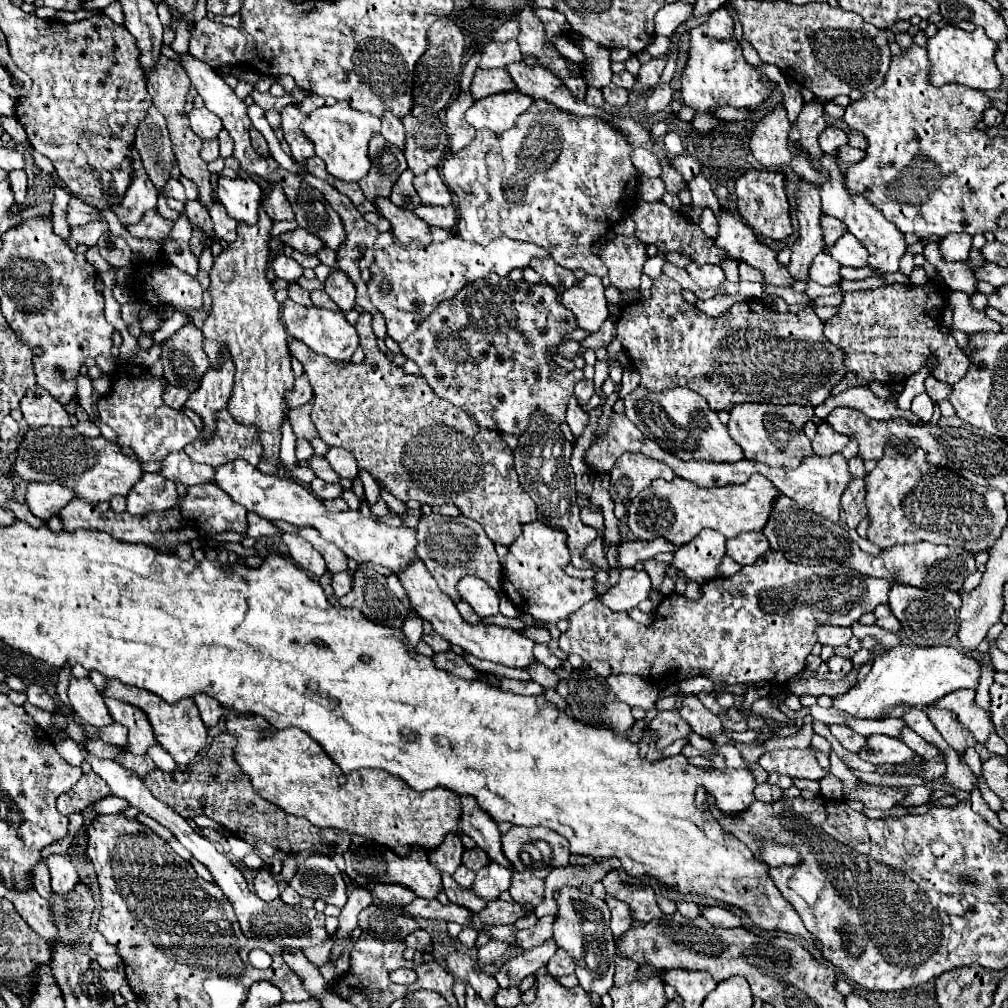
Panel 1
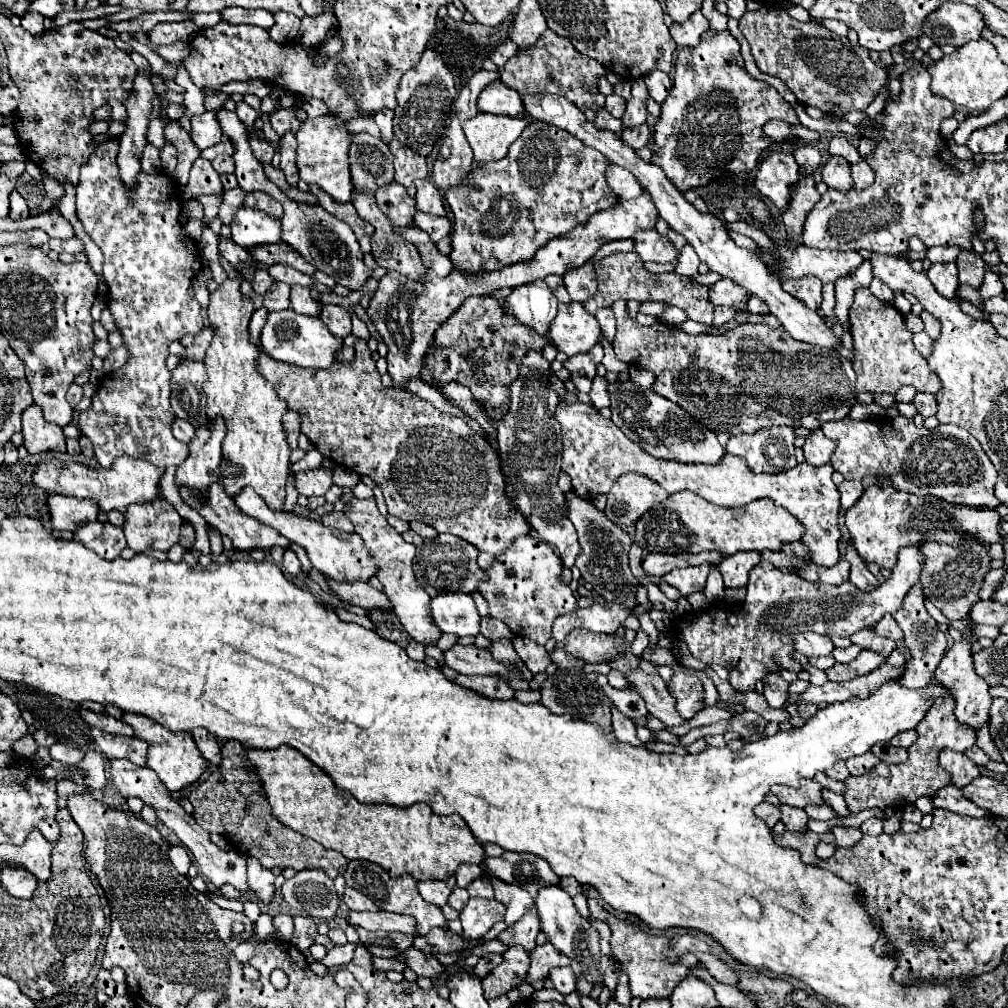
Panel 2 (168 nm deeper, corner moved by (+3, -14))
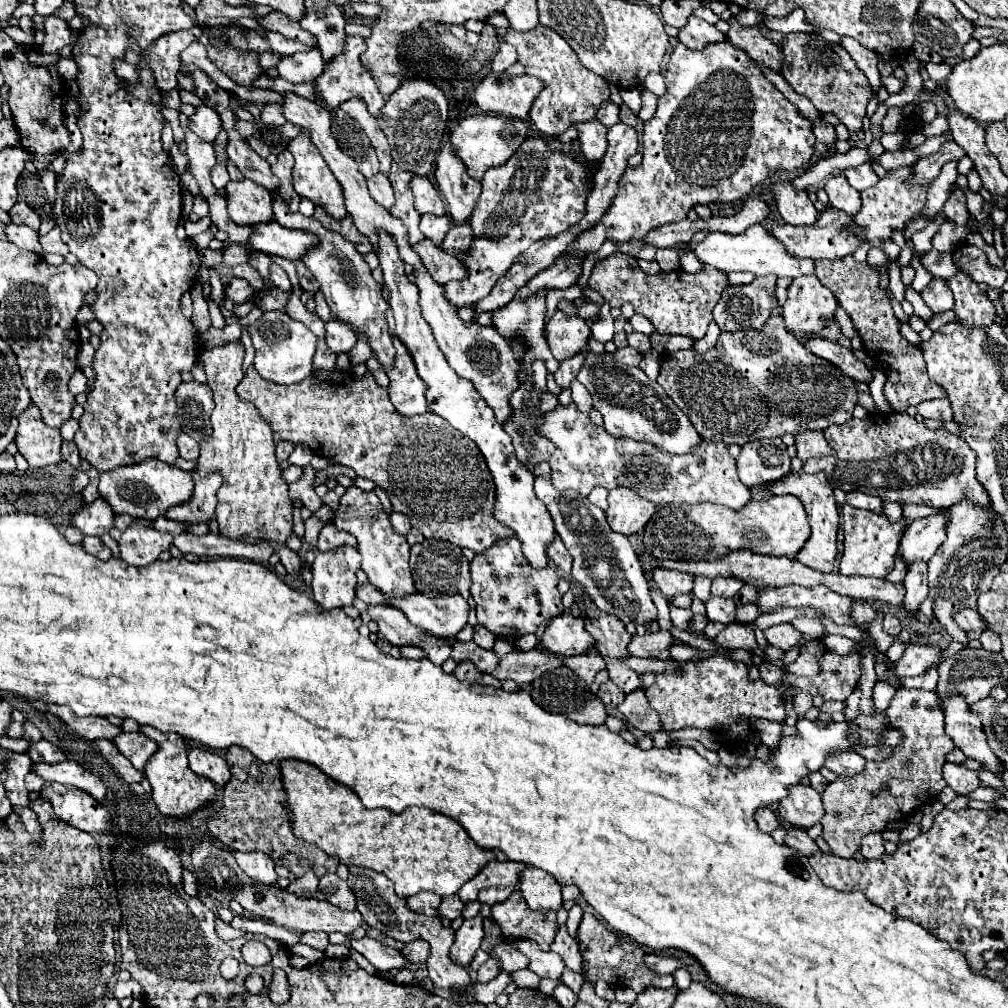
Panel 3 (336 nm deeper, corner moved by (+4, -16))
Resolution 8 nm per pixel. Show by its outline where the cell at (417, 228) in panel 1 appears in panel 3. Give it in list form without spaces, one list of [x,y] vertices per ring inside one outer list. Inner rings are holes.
[[[423,240],[413,246],[413,250],[421,256],[427,272],[433,276],[437,284],[447,284],[451,280],[463,280],[467,278],[467,268],[451,254],[443,252],[439,246],[435,246],[431,240]]]

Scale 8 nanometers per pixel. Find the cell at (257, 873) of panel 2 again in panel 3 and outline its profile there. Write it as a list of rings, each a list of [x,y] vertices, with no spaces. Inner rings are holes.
[[[233,852],[237,864],[247,872],[247,876],[263,882],[263,884],[275,884],[277,874],[275,874],[275,864],[273,860],[263,854],[263,852]]]

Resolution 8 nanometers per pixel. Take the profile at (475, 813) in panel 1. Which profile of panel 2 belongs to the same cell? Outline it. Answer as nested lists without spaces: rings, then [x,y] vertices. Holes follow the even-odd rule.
[[[490,878],[490,882],[492,882],[492,886],[494,886],[494,896],[502,902],[502,904],[506,904],[506,916],[504,916],[504,920],[508,922],[508,924],[514,924],[514,922],[518,922],[520,918],[522,918],[522,914],[528,910],[528,908],[532,908],[534,906],[534,900],[532,900],[532,896],[528,894],[528,892],[524,892],[520,886],[516,886],[516,884],[508,884],[508,882],[502,882],[500,878]]]

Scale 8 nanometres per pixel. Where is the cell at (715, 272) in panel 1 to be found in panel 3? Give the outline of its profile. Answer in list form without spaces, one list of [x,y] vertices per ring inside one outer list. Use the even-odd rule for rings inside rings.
[[[755,278],[747,286],[729,286],[713,310],[713,320],[723,332],[739,332],[745,328],[763,328],[773,310],[777,278]]]

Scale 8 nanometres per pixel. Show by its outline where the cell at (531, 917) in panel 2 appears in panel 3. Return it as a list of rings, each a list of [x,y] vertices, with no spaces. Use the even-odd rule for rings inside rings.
[[[507,940],[507,942],[513,944],[517,950],[521,950],[531,960],[529,970],[533,970],[541,978],[551,978],[557,984],[561,984],[561,972],[565,968],[565,964],[559,954],[543,952],[541,948],[535,948],[535,944],[531,944],[531,940]]]

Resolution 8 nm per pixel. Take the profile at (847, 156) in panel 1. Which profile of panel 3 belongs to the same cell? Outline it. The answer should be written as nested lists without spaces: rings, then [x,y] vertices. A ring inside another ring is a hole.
[[[861,164],[861,166],[857,166],[857,168],[847,168],[847,170],[845,170],[845,178],[847,178],[849,184],[851,184],[855,190],[859,190],[859,192],[875,186],[877,180],[879,180],[879,176],[877,176],[875,170],[871,168],[871,164]]]

